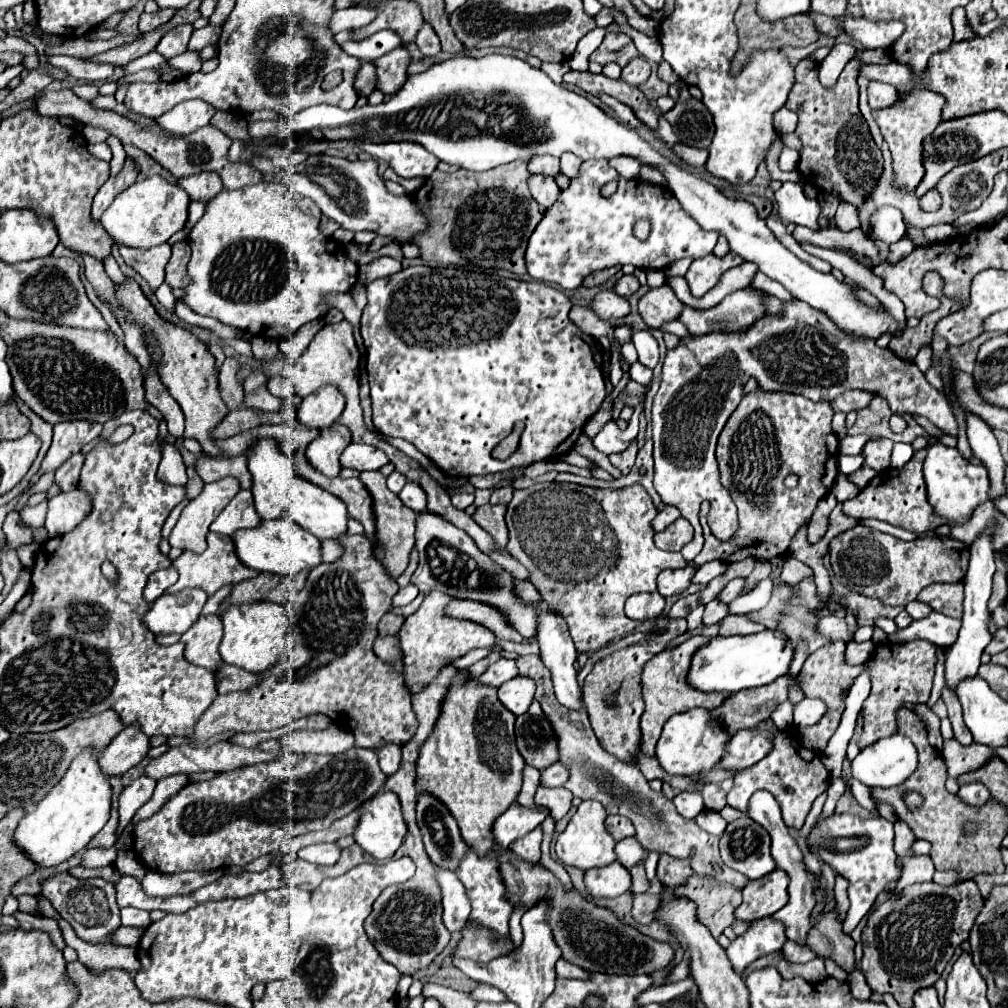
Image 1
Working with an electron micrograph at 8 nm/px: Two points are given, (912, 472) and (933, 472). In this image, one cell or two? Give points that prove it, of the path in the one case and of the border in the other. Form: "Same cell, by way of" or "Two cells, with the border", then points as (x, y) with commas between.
Two cells, with the border (927, 448), (926, 457), (924, 458), (923, 463), (923, 477), (927, 488), (928, 502), (932, 505), (934, 512), (938, 516), (944, 517), (945, 519)

